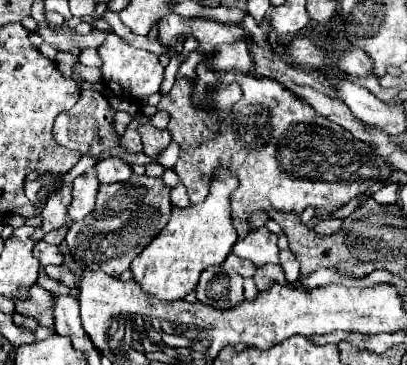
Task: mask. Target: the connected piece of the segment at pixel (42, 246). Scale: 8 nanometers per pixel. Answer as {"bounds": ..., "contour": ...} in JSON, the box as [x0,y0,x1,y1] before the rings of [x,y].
{"bounds":[35,239,63,267],"contour":[[[43,239],[35,245],[35,257],[41,261],[43,267],[47,265],[63,265],[63,253],[57,245],[49,245]]]}

